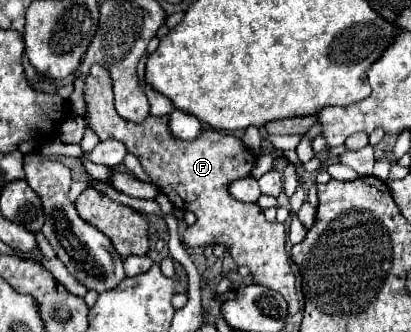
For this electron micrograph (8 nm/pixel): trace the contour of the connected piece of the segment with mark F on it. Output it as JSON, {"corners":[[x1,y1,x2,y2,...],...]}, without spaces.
{"corners":[[94,65,84,87,88,111,88,125,100,139,118,139,126,145,128,153,134,153,144,171,152,177,152,183,170,199,174,209,192,211,196,223,186,229,184,245,226,245,236,265,246,265,252,275,252,283,266,285,278,291,286,303,288,313,298,313,298,297,294,287,294,273,286,253,286,229,282,223,268,223,264,211,258,205,240,203,228,193,228,183,248,177,256,165,256,155,242,143,242,139,214,129,204,129,196,139,184,141,172,135,168,127,168,115,148,115,142,123,124,121,114,109,112,77,102,65]]}

